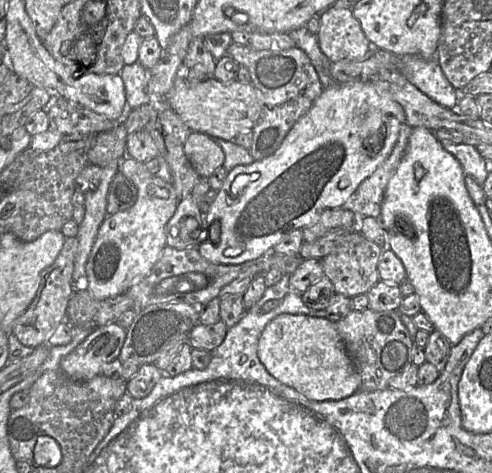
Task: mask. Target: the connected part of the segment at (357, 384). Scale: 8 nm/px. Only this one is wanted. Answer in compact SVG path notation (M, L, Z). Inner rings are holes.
M281 314L271 320L263 330L258 342L258 357L274 378L310 400L347 398L361 389L361 379L336 323L326 318Z

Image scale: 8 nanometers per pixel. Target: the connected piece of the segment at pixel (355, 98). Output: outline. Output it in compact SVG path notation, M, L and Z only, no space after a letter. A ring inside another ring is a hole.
M355 82L334 85L324 89L319 98L312 105L311 109L300 118L292 127L281 146L271 156L261 160L255 160L249 165L234 167L227 175L222 187L217 191L216 198L208 207L205 213L206 228L208 237L197 247L199 253L208 261L216 264L243 264L256 260L262 255L273 251L276 244L296 229L304 229L315 224L326 210L340 208L349 205L349 201L357 190L358 186L389 157L395 144L398 141L401 125L406 123L406 116L403 107L392 96L385 96L378 92L370 82Z

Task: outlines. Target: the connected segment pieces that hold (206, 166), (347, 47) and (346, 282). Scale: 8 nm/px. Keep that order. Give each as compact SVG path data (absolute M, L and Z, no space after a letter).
M191 132L183 143L184 153L200 177L208 178L223 166L225 155L222 148L210 136Z
M332 6L323 11L316 36L331 63L362 60L374 49L351 9Z
M354 231L337 244L322 260L324 275L331 281L337 294L349 298L367 294L380 281L378 263L382 253L381 246L367 239L359 231Z

